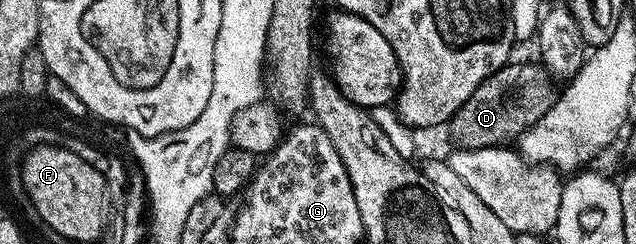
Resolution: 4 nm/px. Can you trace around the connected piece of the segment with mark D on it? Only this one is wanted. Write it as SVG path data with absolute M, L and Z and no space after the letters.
M517 60L508 62L497 71L490 72L481 82L481 86L473 90L473 94L456 110L449 121L449 129L451 128L452 134L455 135L456 145L459 148L500 147L514 135L514 138L521 137L549 112L558 100L557 90L552 87L555 82L548 76L547 69L542 63L533 62L517 62Z

